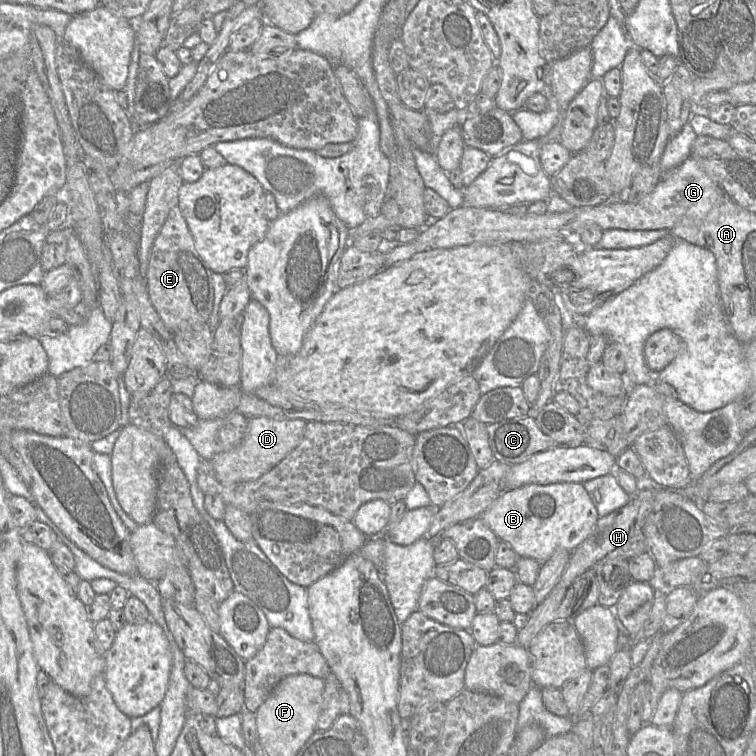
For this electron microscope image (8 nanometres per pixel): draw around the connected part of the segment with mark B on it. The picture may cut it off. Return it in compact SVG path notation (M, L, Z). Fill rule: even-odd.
M582 483L528 484L505 491L480 516L520 557L545 562L557 549L575 550L593 531L598 511Z

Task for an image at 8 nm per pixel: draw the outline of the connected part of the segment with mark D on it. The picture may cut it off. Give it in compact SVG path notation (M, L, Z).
M254 416L248 418L241 443L230 451L216 455L211 463L216 479L224 486L256 480L275 467L302 441L307 421L279 417Z

